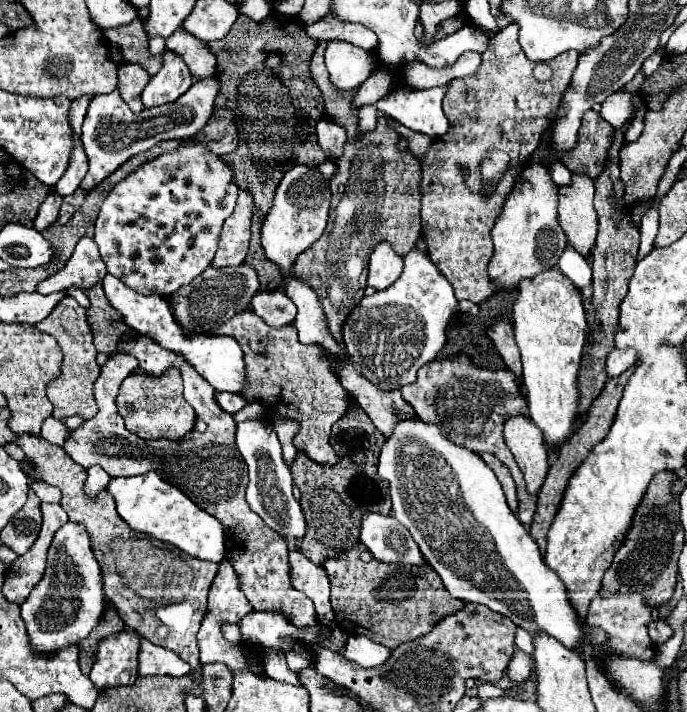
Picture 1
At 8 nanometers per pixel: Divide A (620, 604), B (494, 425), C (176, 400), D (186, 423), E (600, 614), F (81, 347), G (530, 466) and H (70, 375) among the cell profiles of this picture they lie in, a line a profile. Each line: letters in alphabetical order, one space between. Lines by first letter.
A E
B
C D
F H
G

